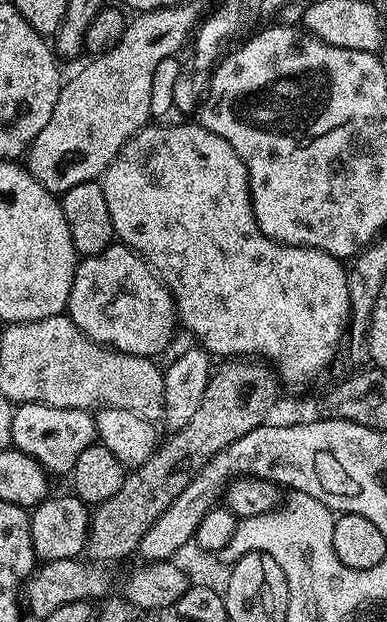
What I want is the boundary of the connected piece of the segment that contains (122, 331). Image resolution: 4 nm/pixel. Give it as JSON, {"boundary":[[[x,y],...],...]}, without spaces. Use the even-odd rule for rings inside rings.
{"boundary":[[[108,245],[99,255],[78,260],[67,316],[92,339],[120,353],[156,358],[179,330],[177,305],[161,278],[128,245]]]}

